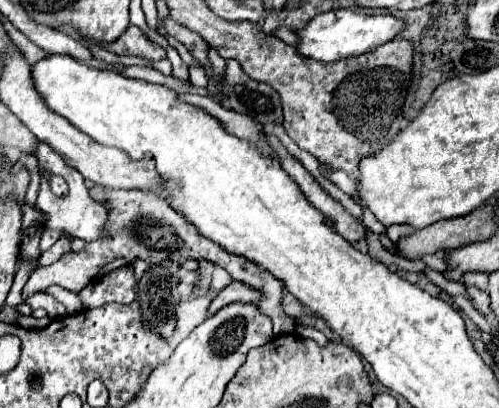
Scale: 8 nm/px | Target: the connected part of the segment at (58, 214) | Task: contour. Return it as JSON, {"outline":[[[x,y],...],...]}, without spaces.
{"outline":[[[38,142],[38,150],[36,150],[36,156],[38,156],[38,164],[40,164],[40,172],[50,172],[50,174],[56,174],[56,176],[62,176],[66,182],[68,182],[68,196],[66,198],[58,198],[50,192],[50,186],[48,182],[42,178],[42,184],[40,184],[40,192],[38,192],[38,208],[48,216],[48,222],[44,226],[44,232],[42,232],[42,240],[40,240],[40,250],[48,250],[58,238],[62,236],[72,236],[72,238],[80,238],[80,240],[96,240],[102,232],[102,226],[106,222],[106,210],[102,204],[94,202],[88,194],[88,188],[84,186],[84,178],[80,176],[78,170],[70,168],[62,156],[58,152],[54,152],[48,144],[44,142]]]}

